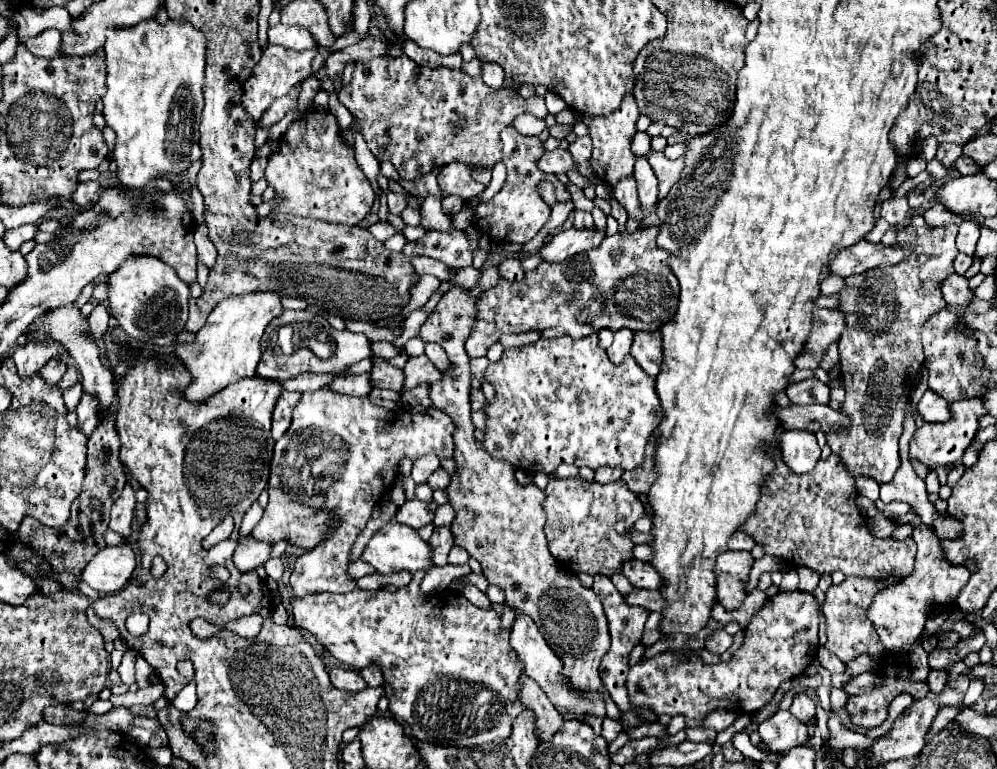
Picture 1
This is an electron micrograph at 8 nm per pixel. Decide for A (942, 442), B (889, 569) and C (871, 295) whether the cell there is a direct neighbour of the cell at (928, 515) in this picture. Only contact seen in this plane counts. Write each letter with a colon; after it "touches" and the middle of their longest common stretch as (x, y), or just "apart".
A: touches (909, 441)
B: apart
C: touches (899, 447)

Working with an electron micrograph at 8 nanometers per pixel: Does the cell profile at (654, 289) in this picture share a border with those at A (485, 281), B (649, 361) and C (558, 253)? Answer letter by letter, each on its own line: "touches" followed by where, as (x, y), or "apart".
A: touches (492, 287)
B: touches (646, 331)
C: touches (577, 253)

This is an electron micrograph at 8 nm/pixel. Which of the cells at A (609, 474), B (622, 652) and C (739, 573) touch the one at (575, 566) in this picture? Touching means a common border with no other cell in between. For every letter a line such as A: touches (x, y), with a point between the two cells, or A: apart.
A: touches (606, 483)
B: touches (603, 574)
C: apart

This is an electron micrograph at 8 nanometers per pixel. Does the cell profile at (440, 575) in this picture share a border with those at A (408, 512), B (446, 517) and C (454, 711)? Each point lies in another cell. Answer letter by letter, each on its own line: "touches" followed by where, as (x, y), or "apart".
A: apart
B: apart
C: touches (429, 593)

